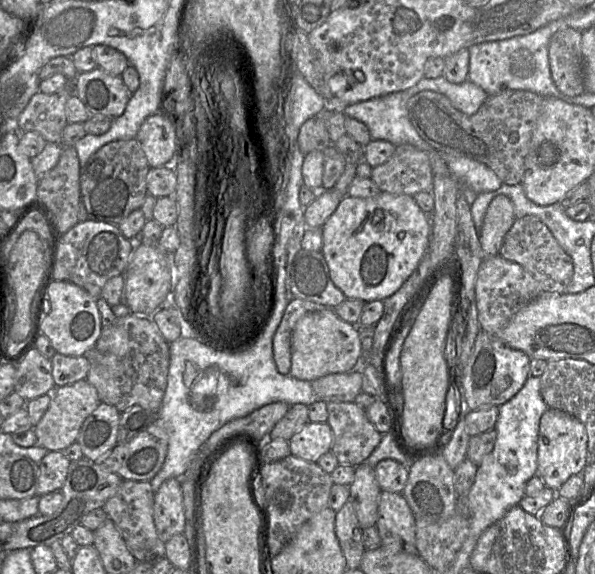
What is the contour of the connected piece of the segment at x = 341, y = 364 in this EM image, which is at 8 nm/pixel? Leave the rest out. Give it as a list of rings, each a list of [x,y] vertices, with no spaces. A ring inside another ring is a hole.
[[[334,309],[308,312],[295,324],[291,336],[290,375],[299,380],[314,381],[329,374],[356,369],[364,359],[359,327],[342,320]]]

